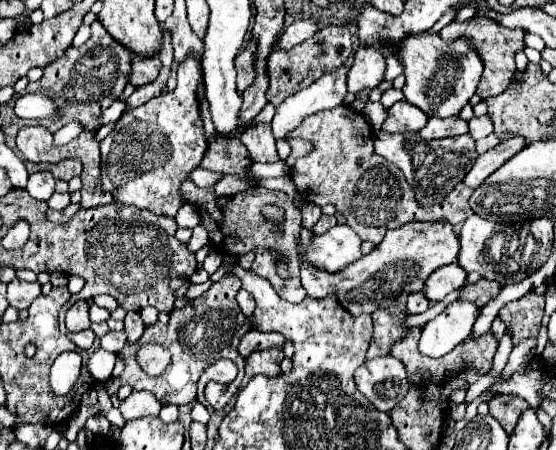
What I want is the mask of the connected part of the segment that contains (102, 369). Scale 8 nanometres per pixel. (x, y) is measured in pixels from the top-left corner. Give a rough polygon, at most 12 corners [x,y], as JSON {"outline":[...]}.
{"outline":[[98,349],[88,369],[96,381],[112,375],[116,355]]}

